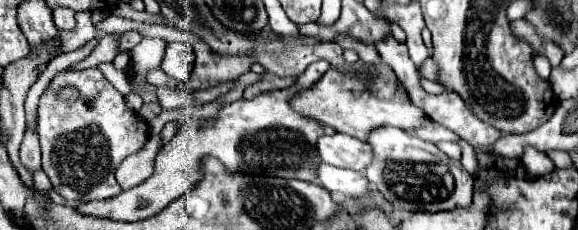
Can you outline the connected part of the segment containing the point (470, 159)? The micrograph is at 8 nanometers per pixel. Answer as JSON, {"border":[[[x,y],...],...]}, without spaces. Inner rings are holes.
{"border":[[[459,142],[461,144],[461,148],[463,148],[463,156],[461,156],[461,164],[463,164],[463,168],[469,172],[469,174],[475,174],[475,170],[477,170],[477,156],[475,156],[475,150],[467,144],[467,142]]]}

